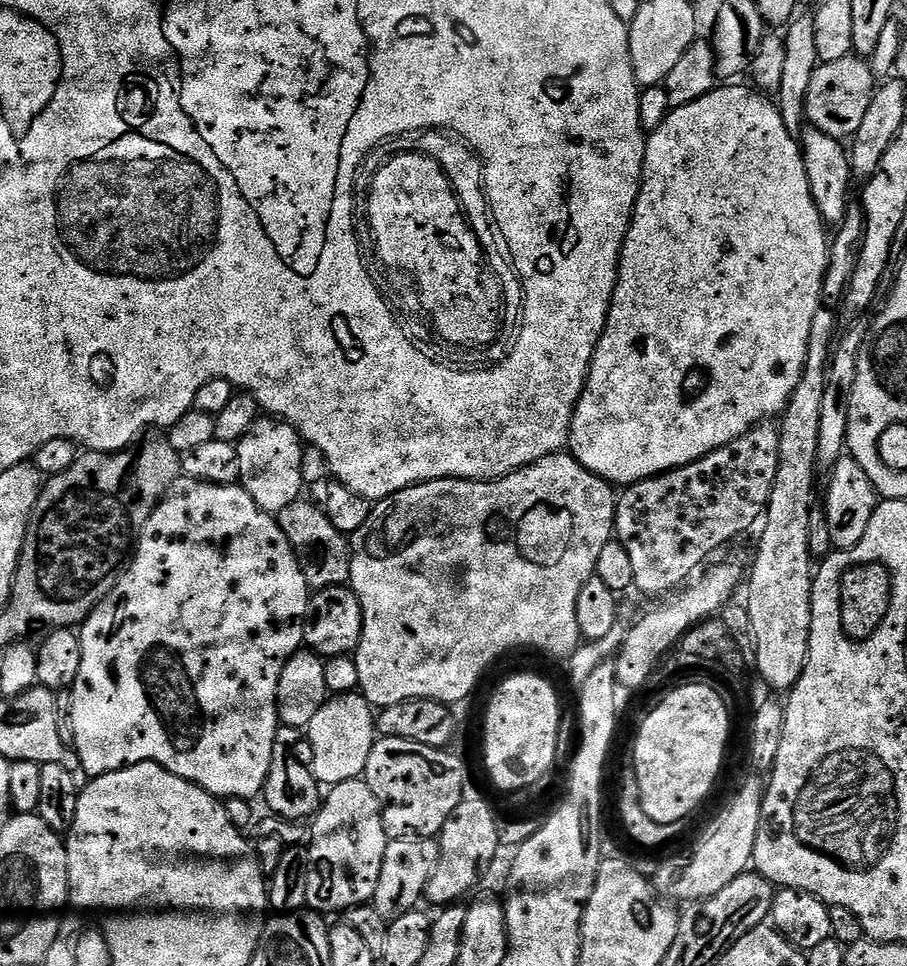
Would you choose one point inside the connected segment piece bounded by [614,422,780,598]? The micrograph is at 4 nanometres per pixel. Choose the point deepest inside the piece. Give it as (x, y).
(670, 523)

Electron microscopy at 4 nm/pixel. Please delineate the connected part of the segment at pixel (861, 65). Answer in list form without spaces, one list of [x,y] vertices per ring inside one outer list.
[[[855,54],[838,58],[838,62],[820,64],[814,70],[814,78],[810,78],[810,90],[806,94],[807,123],[836,140],[847,141],[861,125],[877,84],[869,61]]]

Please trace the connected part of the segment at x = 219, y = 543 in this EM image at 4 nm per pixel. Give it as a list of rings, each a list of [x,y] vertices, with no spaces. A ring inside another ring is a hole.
[[[181,475],[153,510],[146,526],[140,532],[134,555],[126,571],[117,579],[110,594],[89,614],[79,629],[82,646],[82,666],[78,666],[78,678],[72,683],[72,735],[71,747],[80,760],[80,768],[92,778],[105,776],[128,767],[129,764],[157,764],[170,774],[178,774],[191,784],[197,784],[211,796],[229,800],[259,797],[270,774],[272,755],[276,745],[276,733],[282,725],[276,709],[278,682],[286,662],[304,644],[304,615],[308,613],[310,589],[300,569],[298,558],[282,534],[280,524],[271,512],[264,512],[250,498],[239,483],[200,484]]]

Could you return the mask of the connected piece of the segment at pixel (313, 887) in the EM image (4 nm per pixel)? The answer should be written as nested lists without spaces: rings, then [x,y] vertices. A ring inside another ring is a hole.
[[[363,779],[331,785],[332,792],[323,797],[322,803],[311,821],[312,841],[306,844],[308,877],[306,878],[307,907],[313,912],[343,914],[359,904],[368,904],[378,890],[378,878],[382,874],[382,858],[386,854],[388,835],[382,826],[382,810],[378,798]]]

